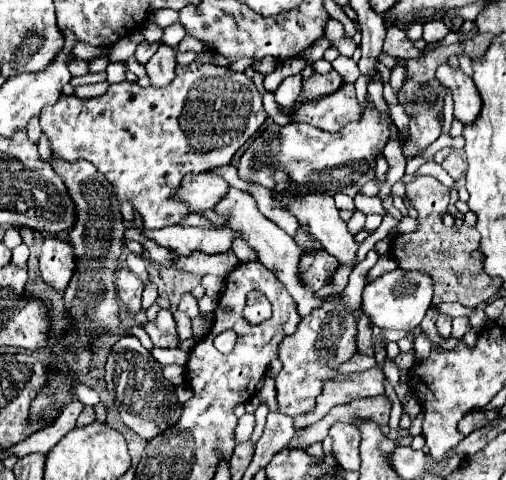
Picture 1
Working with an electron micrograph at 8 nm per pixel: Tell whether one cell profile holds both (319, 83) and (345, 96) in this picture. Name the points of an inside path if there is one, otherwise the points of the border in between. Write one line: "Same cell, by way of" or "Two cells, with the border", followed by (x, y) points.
Two cells, with the border (304, 103), (310, 102), (311, 100), (317, 98), (321, 98), (321, 96), (326, 96), (330, 93), (336, 92), (342, 86), (342, 83), (344, 83)

